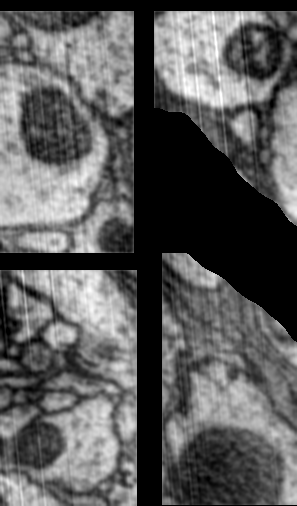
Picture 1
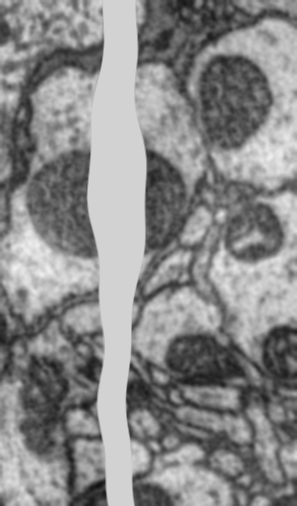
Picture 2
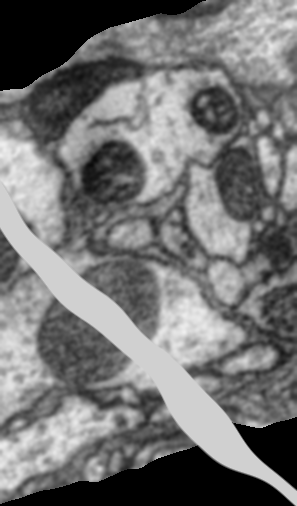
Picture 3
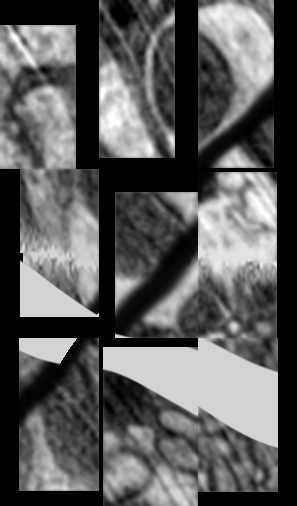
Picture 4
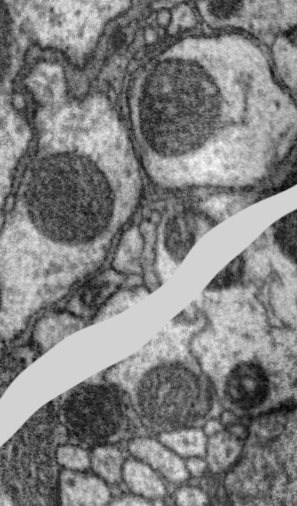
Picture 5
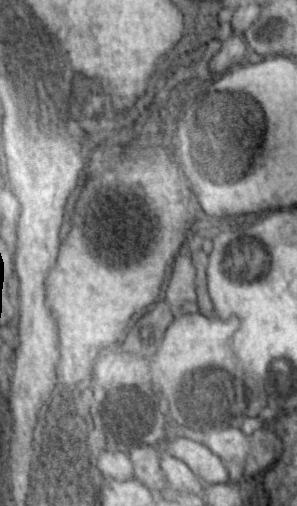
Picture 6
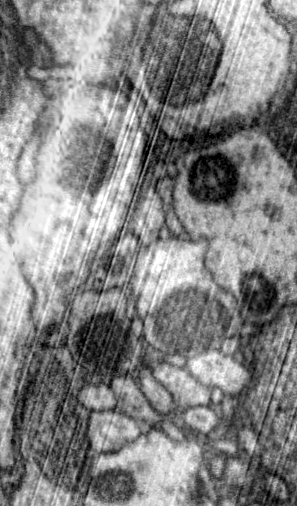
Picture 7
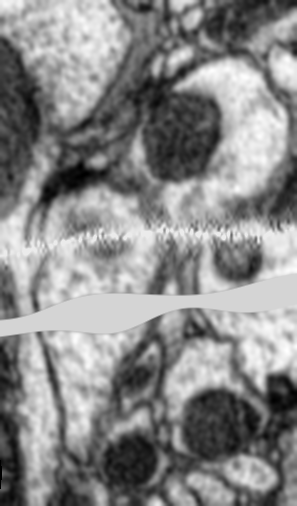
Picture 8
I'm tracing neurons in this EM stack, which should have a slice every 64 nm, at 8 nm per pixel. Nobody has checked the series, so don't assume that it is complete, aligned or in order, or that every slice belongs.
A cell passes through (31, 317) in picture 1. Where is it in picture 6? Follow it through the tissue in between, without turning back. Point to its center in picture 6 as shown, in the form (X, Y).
(122, 499)

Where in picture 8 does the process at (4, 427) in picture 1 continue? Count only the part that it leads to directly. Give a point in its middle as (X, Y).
(245, 471)

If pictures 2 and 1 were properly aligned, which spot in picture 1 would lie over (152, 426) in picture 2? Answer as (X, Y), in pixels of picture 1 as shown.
(19, 363)

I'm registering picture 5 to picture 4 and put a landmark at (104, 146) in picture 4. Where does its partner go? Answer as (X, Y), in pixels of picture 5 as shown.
(95, 158)

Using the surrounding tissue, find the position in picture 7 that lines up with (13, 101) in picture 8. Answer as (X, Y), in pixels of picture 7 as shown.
(5, 39)

